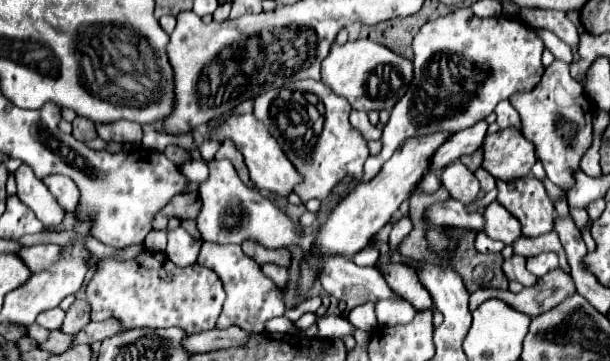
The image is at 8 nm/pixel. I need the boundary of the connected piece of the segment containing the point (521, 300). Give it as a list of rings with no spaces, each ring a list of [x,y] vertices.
[[[558,267],[550,271],[548,275],[544,275],[534,287],[522,289],[520,293],[510,293],[510,291],[500,291],[500,289],[480,289],[470,295],[470,311],[474,311],[482,301],[490,297],[498,297],[498,299],[504,299],[516,311],[536,317],[560,305],[568,295],[574,295],[574,293],[576,293],[576,285],[572,283],[570,273]]]

